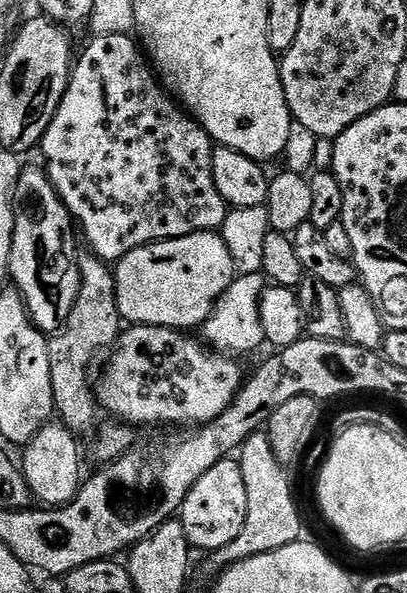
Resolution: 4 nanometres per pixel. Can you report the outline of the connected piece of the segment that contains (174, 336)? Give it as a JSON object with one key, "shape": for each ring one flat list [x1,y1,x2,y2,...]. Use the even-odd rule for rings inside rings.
{"shape":[[134,324,128,325,126,329,119,335,119,339,114,344,110,351,109,359,111,363,107,366,107,371,102,371,101,381,97,386,97,401,104,411,107,410,111,414,120,414,124,423,130,424,132,427,140,428,139,426,187,426,183,428,191,428,196,424,212,422,217,420,217,416,221,416,221,412,225,412,225,408,229,408,229,404,233,404,233,400,239,394,239,389,245,381,245,373,238,366,234,357,228,356,206,344,198,337,190,338,190,333,181,330,170,330,167,326,137,326]]}

